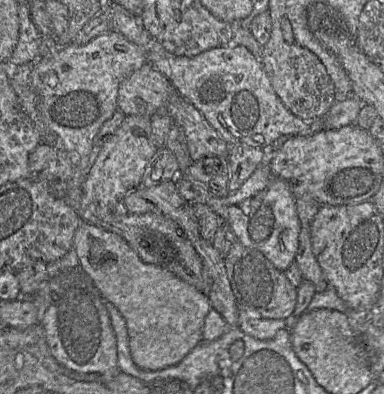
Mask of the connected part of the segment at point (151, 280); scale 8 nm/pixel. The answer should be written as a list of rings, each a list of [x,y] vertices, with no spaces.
[[[80,223],[74,234],[73,247],[80,268],[91,278],[103,300],[113,304],[125,319],[130,354],[137,367],[154,371],[172,366],[181,361],[201,341],[205,317],[212,309],[204,293],[170,271],[143,262],[122,237],[91,223]]]

